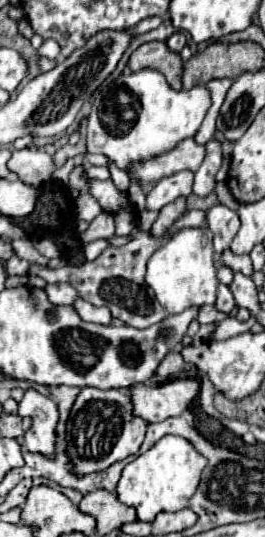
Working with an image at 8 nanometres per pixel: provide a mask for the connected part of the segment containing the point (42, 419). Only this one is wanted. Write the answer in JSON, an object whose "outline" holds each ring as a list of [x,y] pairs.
{"outline":[[[29,388],[19,402],[19,416],[31,418],[31,428],[23,434],[25,448],[29,452],[39,452],[45,456],[53,456],[55,450],[55,424],[59,420],[57,404]]]}

